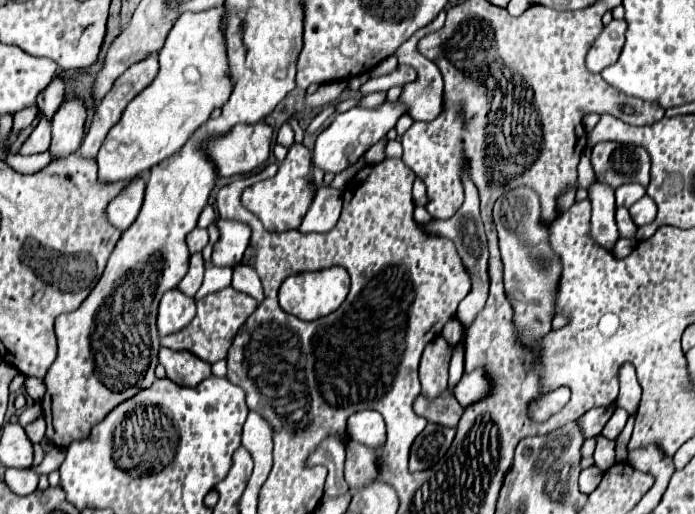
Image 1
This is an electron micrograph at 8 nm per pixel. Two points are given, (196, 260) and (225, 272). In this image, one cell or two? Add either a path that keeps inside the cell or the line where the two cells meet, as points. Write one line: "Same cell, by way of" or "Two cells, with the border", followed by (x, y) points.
Two cells, with the border (195, 298), (195, 294), (198, 292), (198, 289), (201, 287), (201, 284), (203, 283), (203, 276), (205, 273), (206, 265)

